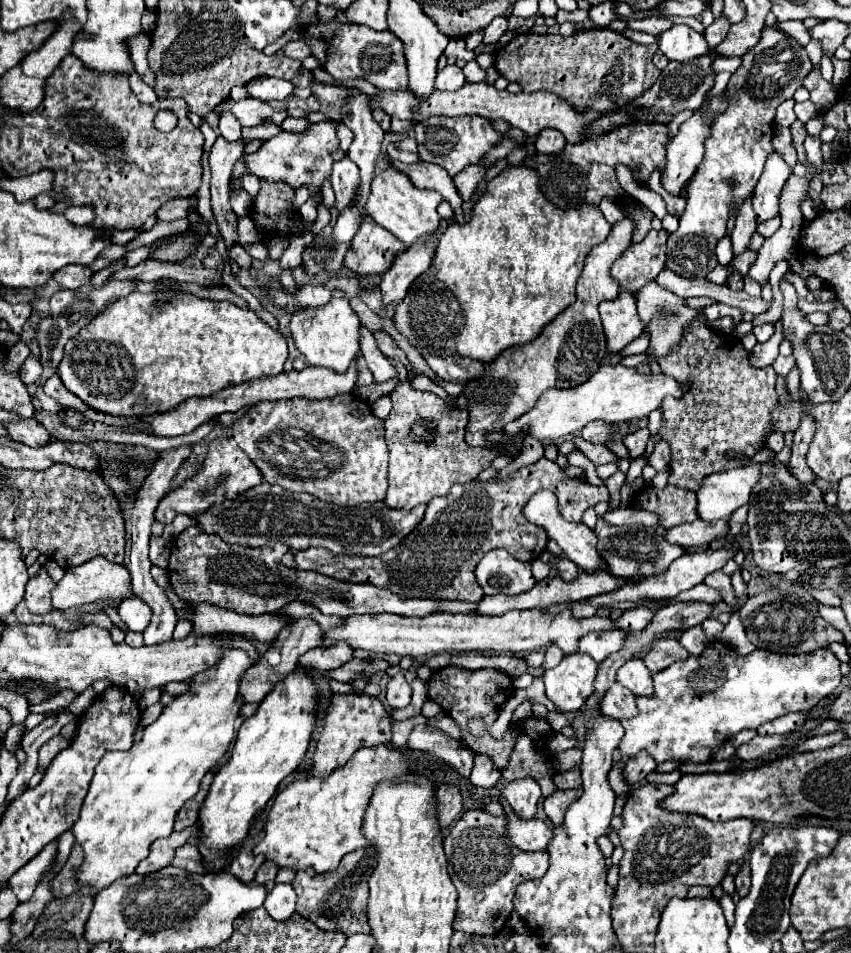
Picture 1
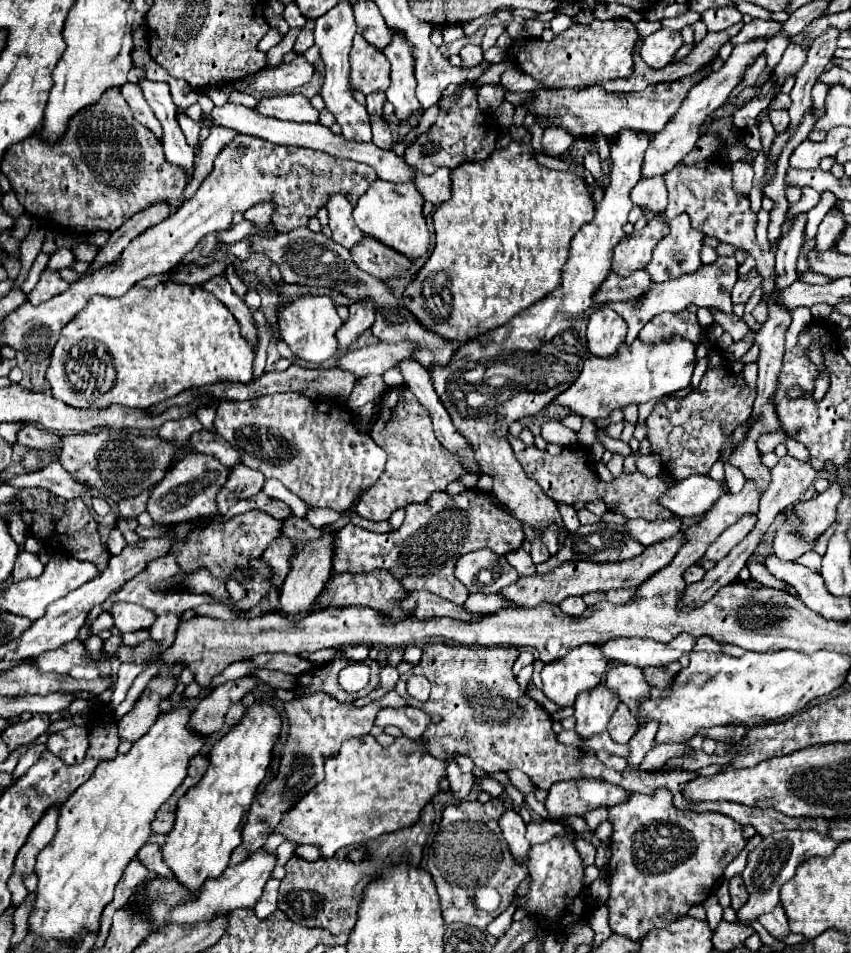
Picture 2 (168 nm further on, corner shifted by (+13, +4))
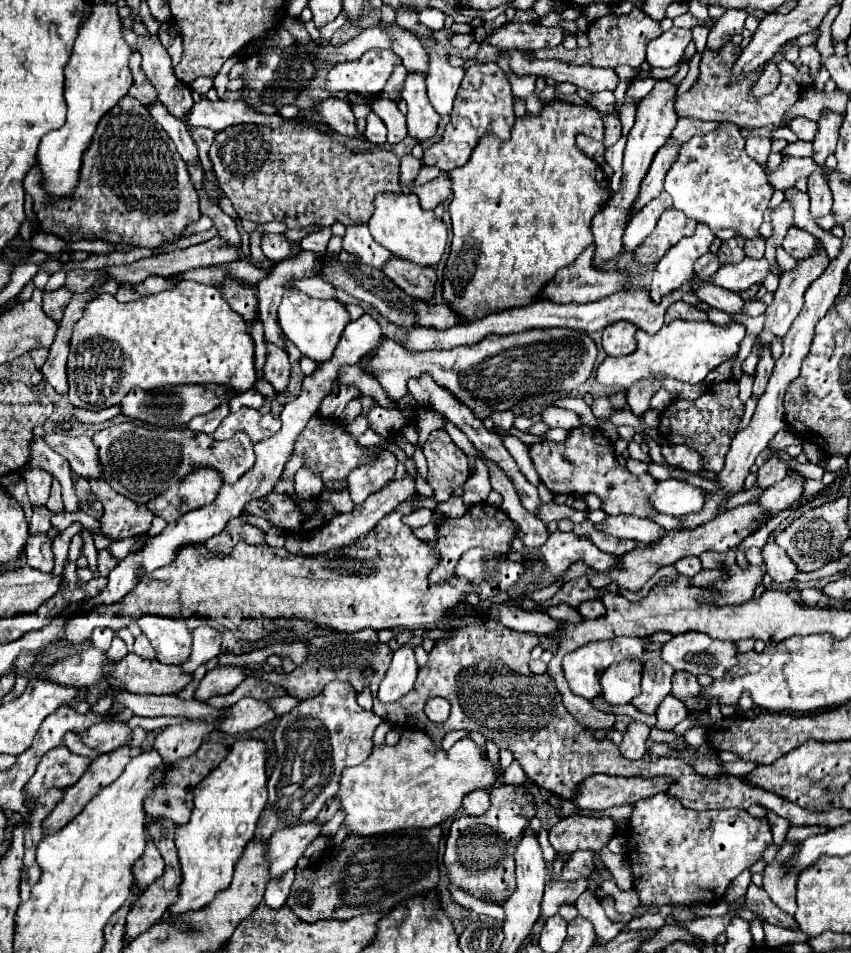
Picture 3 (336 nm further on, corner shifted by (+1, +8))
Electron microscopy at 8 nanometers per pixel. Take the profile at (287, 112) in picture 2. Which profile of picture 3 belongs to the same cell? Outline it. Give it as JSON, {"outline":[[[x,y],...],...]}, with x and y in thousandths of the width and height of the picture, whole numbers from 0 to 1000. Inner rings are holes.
{"outline":[[[385,103],[385,105],[376,107],[371,111],[371,115],[392,139],[411,143],[411,145],[430,147],[430,143],[425,139],[421,139],[421,134],[418,134],[418,124],[416,124],[409,107],[397,105],[397,103]]]}

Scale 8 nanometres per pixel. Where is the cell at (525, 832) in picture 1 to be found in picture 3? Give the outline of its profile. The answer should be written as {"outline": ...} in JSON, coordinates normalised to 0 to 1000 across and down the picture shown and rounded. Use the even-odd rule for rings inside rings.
{"outline":[[[670,856],[660,858],[646,871],[646,886],[653,894],[672,896],[677,892],[703,894],[724,875],[724,865],[717,856]]]}

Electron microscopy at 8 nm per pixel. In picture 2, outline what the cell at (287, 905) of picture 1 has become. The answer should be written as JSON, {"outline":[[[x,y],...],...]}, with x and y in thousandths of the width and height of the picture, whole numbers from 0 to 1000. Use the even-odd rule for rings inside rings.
{"outline":[[[317,921],[313,925],[310,936],[308,936],[308,942],[298,951],[298,957],[301,957],[303,963],[315,963],[317,959],[322,959],[327,955],[327,930],[329,930],[329,923]]]}

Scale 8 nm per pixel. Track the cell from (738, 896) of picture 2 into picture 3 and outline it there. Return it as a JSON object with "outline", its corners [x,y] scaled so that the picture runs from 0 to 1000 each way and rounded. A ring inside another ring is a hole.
{"outline":[[[881,928],[879,936],[877,936],[877,953],[881,953],[886,959],[895,961],[902,970],[910,970],[910,972],[919,972],[919,974],[928,974],[928,976],[935,976],[938,970],[935,965],[919,957],[910,946],[907,942],[891,930]]]}

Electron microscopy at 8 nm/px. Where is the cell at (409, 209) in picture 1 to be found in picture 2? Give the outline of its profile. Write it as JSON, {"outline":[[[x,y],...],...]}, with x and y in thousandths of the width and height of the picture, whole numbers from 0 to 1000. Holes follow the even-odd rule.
{"outline":[[[444,187],[421,208],[416,216],[416,231],[428,246],[439,248],[449,256],[463,260],[465,264],[479,271],[491,271],[503,262],[503,239],[496,225],[496,216],[498,216],[498,208],[491,201],[489,193],[482,191],[482,195],[468,195]]]}

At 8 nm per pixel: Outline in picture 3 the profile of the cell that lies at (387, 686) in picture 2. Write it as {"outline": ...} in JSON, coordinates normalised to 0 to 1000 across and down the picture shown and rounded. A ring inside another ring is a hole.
{"outline":[[[472,678],[470,682],[463,684],[461,697],[454,705],[454,711],[447,718],[444,732],[449,737],[463,737],[477,726],[484,724],[484,718],[489,714],[491,697],[486,690],[486,680],[484,678]]]}

